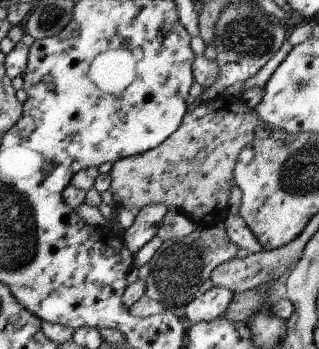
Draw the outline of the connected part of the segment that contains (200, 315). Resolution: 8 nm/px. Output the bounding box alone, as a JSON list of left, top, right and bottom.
[184,286,233,325]

